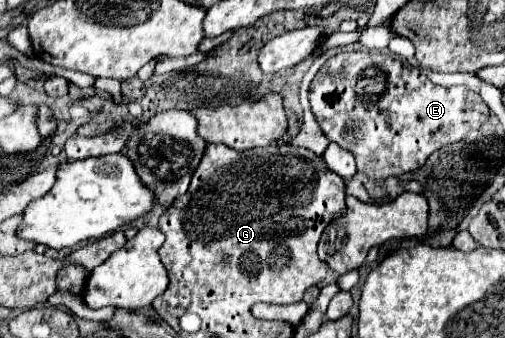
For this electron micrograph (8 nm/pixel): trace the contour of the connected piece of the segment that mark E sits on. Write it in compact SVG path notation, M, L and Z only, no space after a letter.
M338 53L330 57L314 77L308 91L312 113L322 133L342 149L354 155L358 173L370 181L384 181L386 177L400 177L402 173L424 167L426 159L448 143L462 141L470 131L488 121L488 105L466 87L438 87L426 73L410 63L402 63L396 55L384 53Z

